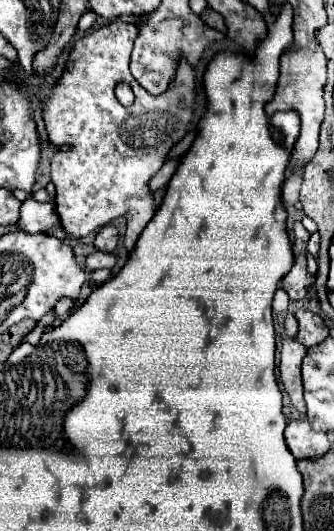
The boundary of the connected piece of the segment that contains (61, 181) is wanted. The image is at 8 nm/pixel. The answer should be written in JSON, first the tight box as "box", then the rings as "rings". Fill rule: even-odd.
{"box":[45,21,197,251],"rings":[[[113,21],[95,33],[85,35],[71,49],[71,61],[45,103],[45,131],[53,143],[67,143],[71,149],[51,161],[51,181],[57,185],[55,207],[63,229],[71,237],[85,237],[111,219],[125,217],[125,249],[133,251],[141,231],[155,215],[155,199],[149,187],[153,175],[163,167],[167,153],[187,133],[195,113],[197,83],[187,63],[181,63],[177,77],[163,95],[147,93],[129,71],[129,55],[137,27]],[[127,81],[135,93],[135,105],[125,109],[115,97],[115,85]]]}

